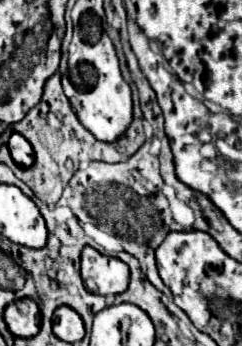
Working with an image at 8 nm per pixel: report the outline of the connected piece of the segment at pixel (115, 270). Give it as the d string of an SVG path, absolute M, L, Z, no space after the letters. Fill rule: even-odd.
M93 247L81 253L81 275L85 287L97 295L119 295L129 285L129 267L117 259L101 255Z

